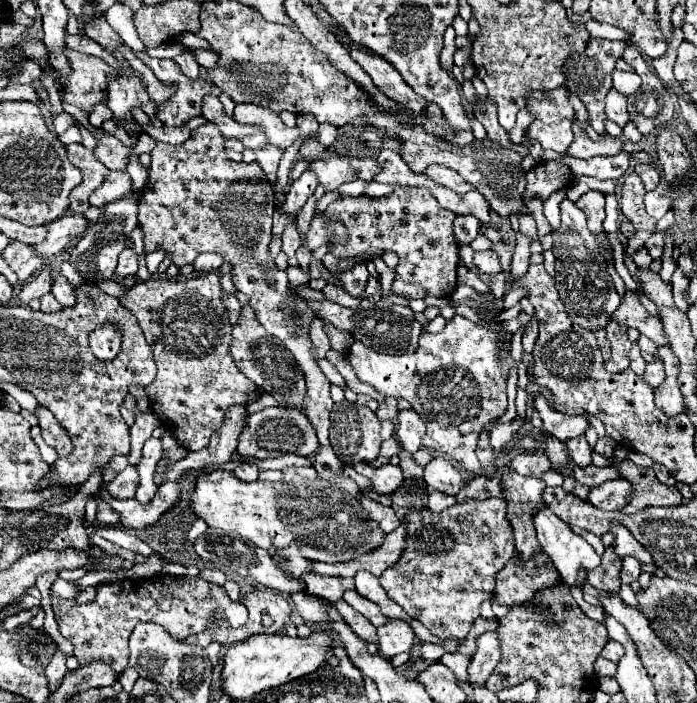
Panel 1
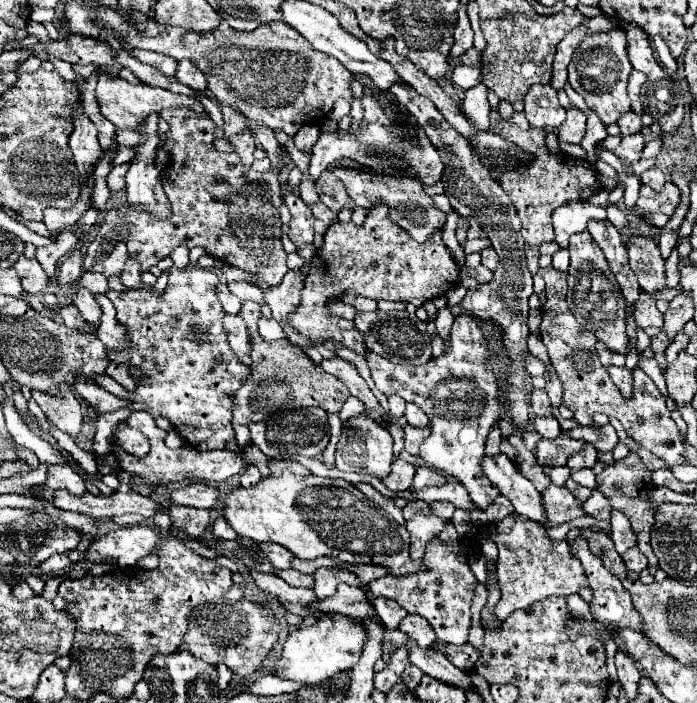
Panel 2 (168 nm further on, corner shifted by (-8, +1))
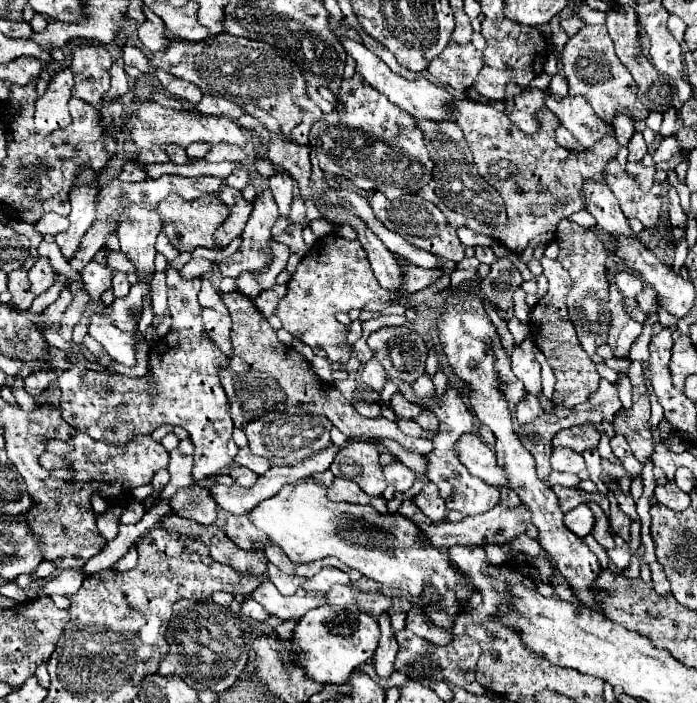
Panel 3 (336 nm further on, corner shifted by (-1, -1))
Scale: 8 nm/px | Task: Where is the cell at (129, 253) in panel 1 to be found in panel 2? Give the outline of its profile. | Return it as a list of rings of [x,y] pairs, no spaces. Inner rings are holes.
[[[127,259],[125,269],[123,269],[123,273],[121,273],[121,283],[123,283],[127,289],[137,289],[137,287],[141,287],[141,267],[137,265],[137,261]]]

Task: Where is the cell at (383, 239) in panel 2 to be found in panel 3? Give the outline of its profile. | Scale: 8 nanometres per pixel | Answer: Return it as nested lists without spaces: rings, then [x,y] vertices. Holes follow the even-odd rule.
[[[336,233],[322,237],[312,245],[312,249],[308,249],[296,267],[294,277],[288,281],[288,295],[276,309],[276,317],[282,321],[282,327],[298,341],[310,347],[322,347],[328,353],[328,359],[346,365],[352,353],[352,345],[346,345],[348,331],[343,324],[339,324],[336,313],[362,309],[366,301],[392,301],[398,297],[408,297],[410,293],[422,291],[442,277],[442,269],[422,269],[402,255],[398,255],[396,261],[402,269],[402,285],[398,293],[392,293],[380,287],[380,283],[374,279],[368,255],[360,241],[348,241]]]

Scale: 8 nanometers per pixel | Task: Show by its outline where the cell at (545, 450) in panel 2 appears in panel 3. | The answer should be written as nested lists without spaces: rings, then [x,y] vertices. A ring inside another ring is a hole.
[[[576,425],[568,431],[558,431],[552,439],[552,449],[556,447],[570,447],[574,451],[586,451],[596,447],[600,441],[600,433],[592,425]]]

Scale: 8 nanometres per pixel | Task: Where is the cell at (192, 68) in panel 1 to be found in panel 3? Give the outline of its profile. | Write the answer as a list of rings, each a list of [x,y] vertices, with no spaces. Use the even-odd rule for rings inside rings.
[[[156,71],[156,77],[160,79],[162,87],[174,95],[174,97],[180,97],[180,99],[186,99],[190,103],[198,103],[202,99],[202,91],[190,83],[190,81],[184,81],[184,79],[176,79],[176,75],[166,75],[166,71]]]

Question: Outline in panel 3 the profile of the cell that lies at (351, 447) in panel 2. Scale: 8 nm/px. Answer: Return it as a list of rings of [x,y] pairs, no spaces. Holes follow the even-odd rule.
[[[348,441],[348,445],[336,453],[330,471],[334,477],[358,483],[366,495],[382,495],[386,489],[380,451],[374,441]]]

